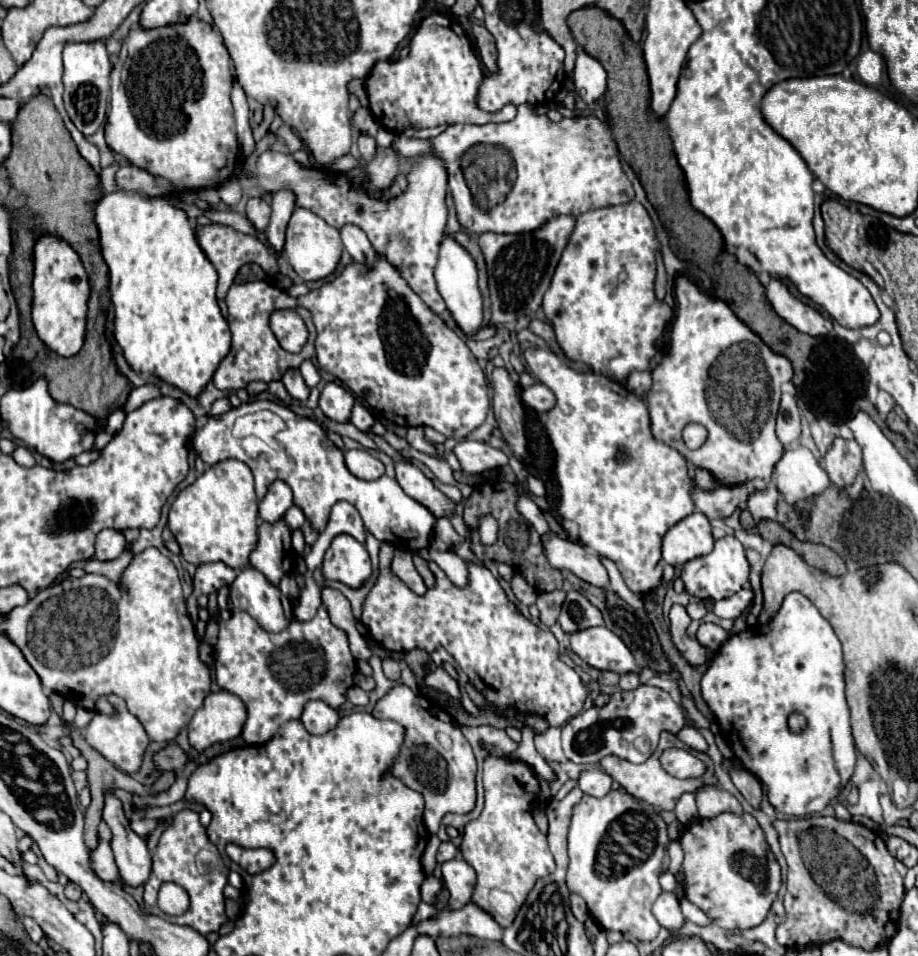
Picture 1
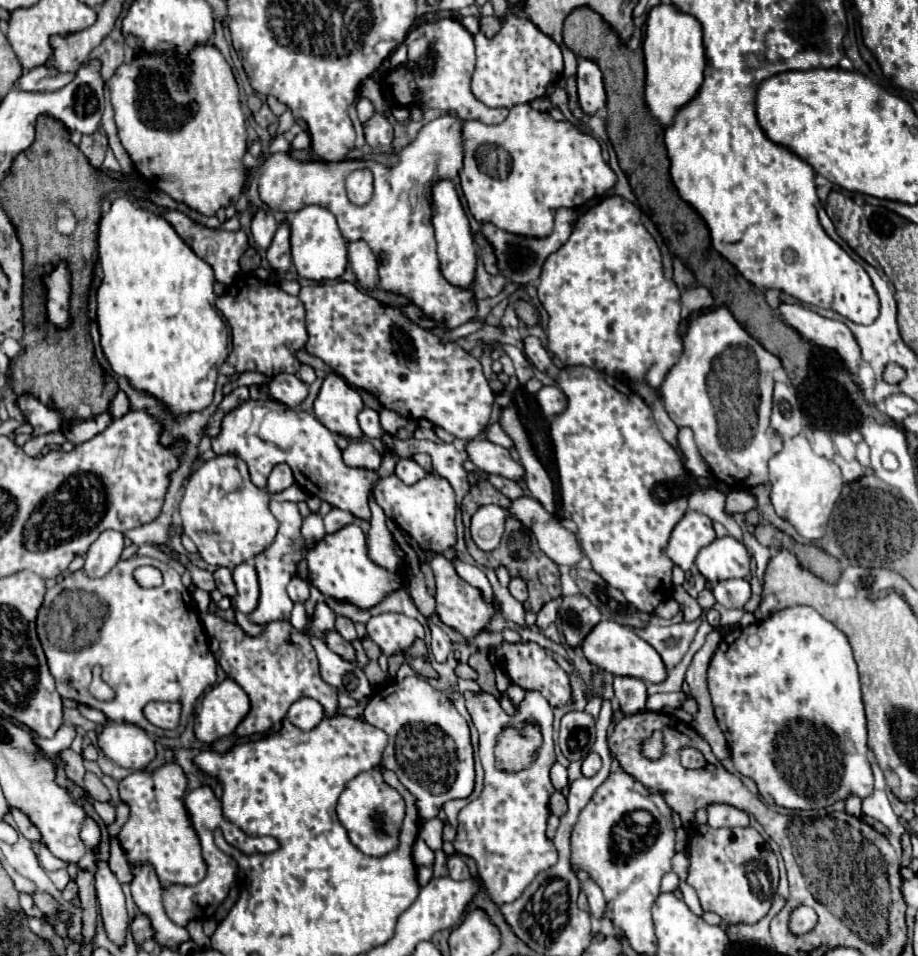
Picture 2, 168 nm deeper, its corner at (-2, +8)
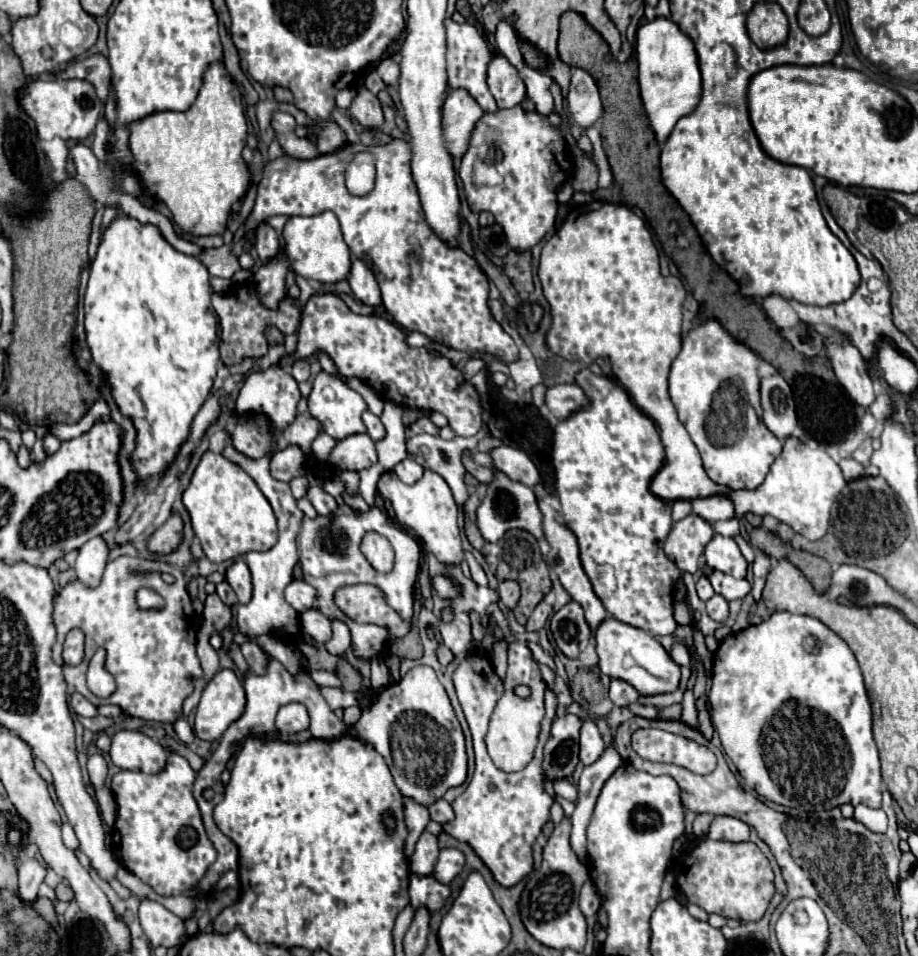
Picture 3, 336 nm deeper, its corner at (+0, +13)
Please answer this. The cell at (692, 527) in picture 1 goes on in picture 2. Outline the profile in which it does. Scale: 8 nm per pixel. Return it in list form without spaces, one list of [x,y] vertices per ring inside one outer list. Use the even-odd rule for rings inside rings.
[[[688,510],[678,526],[672,530],[668,544],[668,558],[680,566],[684,572],[692,568],[700,548],[710,544],[716,538],[712,520],[702,512]]]

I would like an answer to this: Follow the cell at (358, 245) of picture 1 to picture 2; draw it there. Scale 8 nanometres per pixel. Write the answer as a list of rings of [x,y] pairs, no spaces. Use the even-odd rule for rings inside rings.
[[[362,240],[350,242],[348,258],[350,258],[350,266],[356,274],[358,286],[364,290],[374,290],[378,286],[378,260],[370,252],[368,244],[362,244]]]

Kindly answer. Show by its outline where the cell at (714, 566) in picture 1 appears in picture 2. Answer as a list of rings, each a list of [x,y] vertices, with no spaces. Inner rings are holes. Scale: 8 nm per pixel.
[[[724,536],[698,552],[696,566],[710,584],[716,584],[718,580],[746,578],[750,572],[750,558],[742,542]]]

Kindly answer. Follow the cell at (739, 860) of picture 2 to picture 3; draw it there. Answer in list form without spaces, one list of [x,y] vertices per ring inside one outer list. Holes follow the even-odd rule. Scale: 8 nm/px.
[[[702,839],[690,853],[690,863],[678,875],[678,887],[688,901],[704,907],[708,913],[740,921],[758,921],[774,895],[774,873],[766,855],[752,843],[728,843]]]

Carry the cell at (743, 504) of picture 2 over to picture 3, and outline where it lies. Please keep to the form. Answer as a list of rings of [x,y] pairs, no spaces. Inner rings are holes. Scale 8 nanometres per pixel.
[[[712,495],[704,499],[692,499],[692,513],[704,517],[708,523],[714,521],[730,521],[736,517],[736,511],[732,507],[732,499],[726,495]]]

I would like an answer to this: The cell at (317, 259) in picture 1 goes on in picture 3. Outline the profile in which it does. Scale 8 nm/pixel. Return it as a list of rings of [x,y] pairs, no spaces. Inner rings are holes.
[[[324,211],[312,217],[290,217],[284,227],[284,247],[292,269],[304,279],[336,283],[348,277],[350,249],[342,239],[340,223],[332,211]]]

